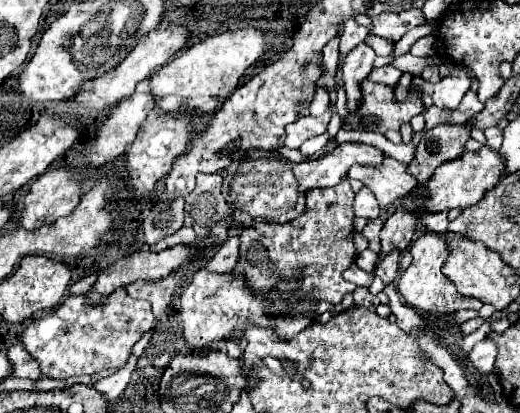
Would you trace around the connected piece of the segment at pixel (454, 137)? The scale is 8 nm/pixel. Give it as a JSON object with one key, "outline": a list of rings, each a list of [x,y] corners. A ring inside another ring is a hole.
{"outline":[[[467,121],[463,127],[451,127],[445,123],[423,133],[423,139],[415,149],[415,159],[407,165],[407,171],[419,181],[417,191],[423,189],[423,185],[431,179],[433,171],[439,165],[453,161],[463,153],[463,147],[469,139],[469,131],[471,121]]]}

